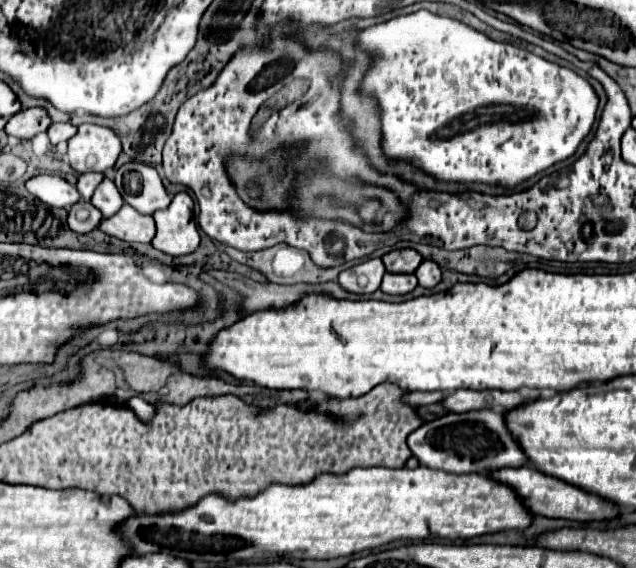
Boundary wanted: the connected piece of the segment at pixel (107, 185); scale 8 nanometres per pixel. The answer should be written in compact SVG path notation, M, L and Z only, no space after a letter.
M105 178L105 180L97 186L97 190L95 190L93 198L91 198L91 204L101 210L103 218L111 218L111 216L117 214L117 210L123 206L123 198L121 198L119 190L115 188L115 184L113 184L109 178Z

